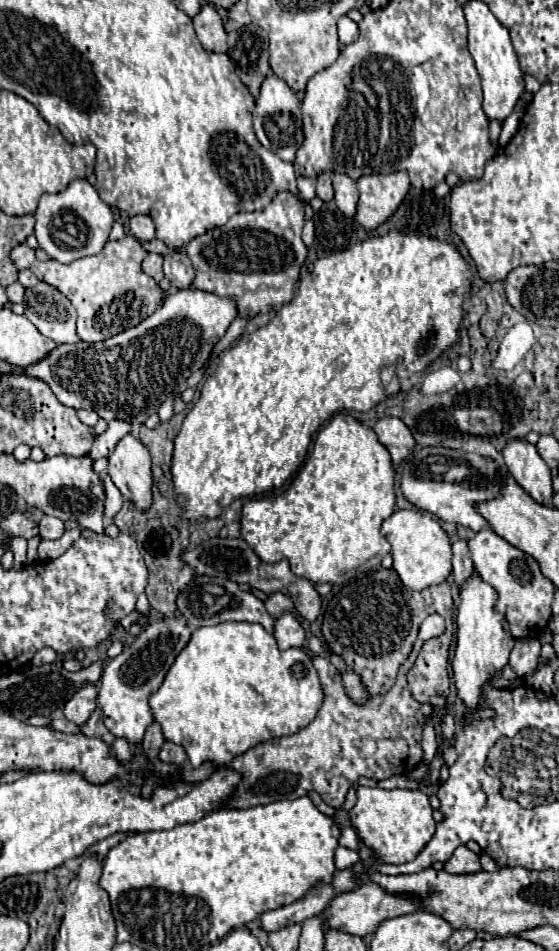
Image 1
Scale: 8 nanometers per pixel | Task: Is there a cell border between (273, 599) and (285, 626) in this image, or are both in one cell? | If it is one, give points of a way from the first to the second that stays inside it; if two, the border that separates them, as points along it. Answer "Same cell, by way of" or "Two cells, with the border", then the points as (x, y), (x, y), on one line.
Two cells, with the border (275, 619), (283, 615), (285, 611), (290, 611), (295, 617), (299, 618)

